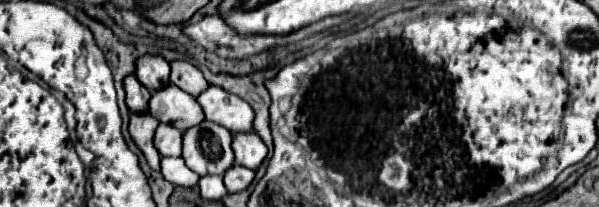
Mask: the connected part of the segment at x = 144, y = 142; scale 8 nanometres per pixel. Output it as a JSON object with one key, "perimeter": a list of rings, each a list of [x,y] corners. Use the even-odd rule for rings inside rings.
{"perimeter":[[[131,114],[131,124],[129,124],[129,132],[131,132],[131,138],[133,142],[137,144],[137,148],[143,152],[147,164],[159,172],[159,152],[153,144],[153,136],[155,136],[155,130],[157,130],[159,122],[151,116],[151,114]]]}

